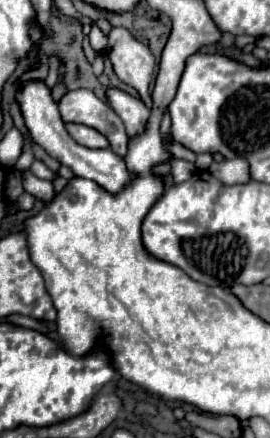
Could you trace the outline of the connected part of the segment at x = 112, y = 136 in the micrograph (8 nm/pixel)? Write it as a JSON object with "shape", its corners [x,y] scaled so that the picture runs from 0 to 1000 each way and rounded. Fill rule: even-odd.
{"shape":[[[300,201],[248,210],[219,233],[219,256],[233,279],[278,279],[352,292],[404,320],[404,338],[433,356],[463,356],[478,311],[463,306],[448,269],[433,269],[404,237],[367,228],[337,205]]]}

